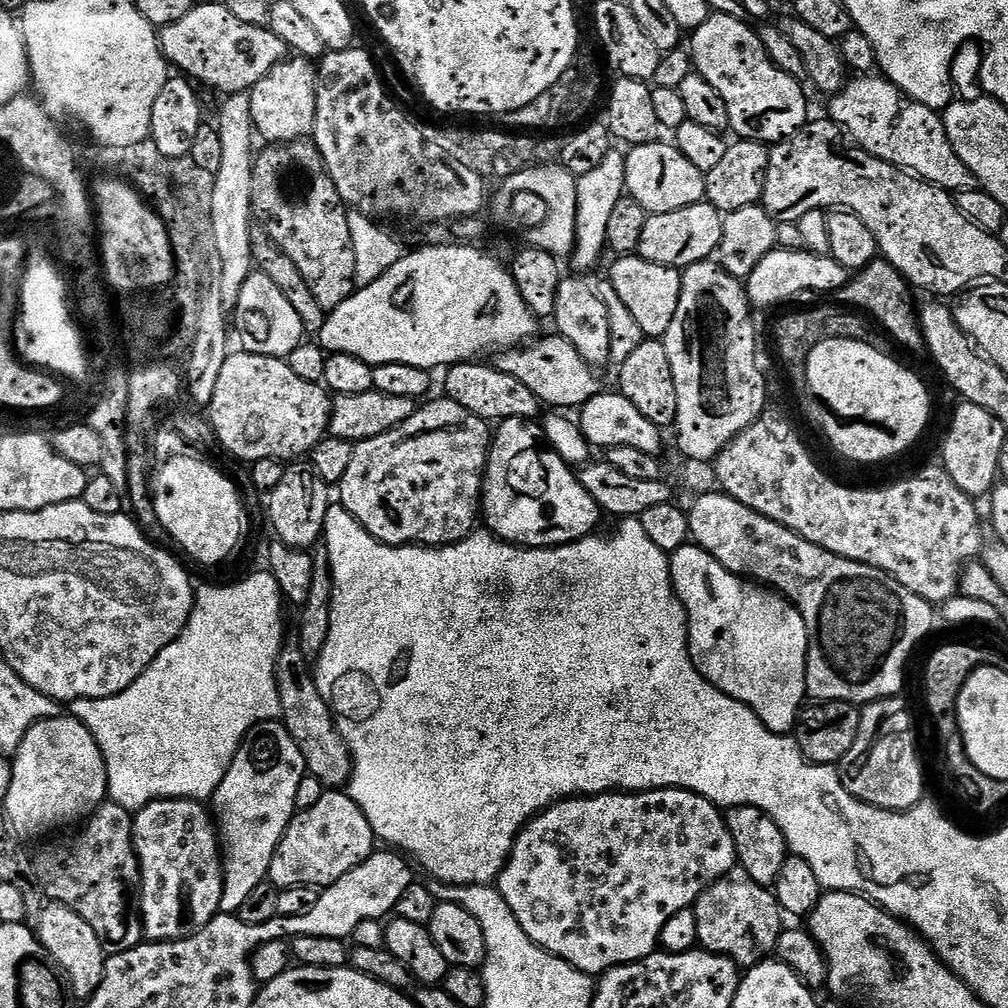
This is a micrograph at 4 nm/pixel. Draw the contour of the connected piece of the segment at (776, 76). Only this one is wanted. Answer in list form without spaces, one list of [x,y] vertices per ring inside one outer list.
[[[718,12],[709,15],[708,20],[691,33],[690,40],[695,71],[706,78],[706,82],[710,82],[710,86],[714,86],[718,94],[722,94],[726,110],[730,110],[730,129],[733,133],[737,132],[735,135],[739,139],[757,140],[760,144],[771,146],[781,140],[788,140],[809,123],[808,100],[804,97],[805,85],[775,64],[760,41],[759,31],[751,23]]]

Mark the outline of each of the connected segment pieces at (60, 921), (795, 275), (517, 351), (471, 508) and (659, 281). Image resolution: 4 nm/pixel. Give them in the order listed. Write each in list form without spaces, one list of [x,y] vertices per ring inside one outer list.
[[[48,902],[45,905],[36,924],[34,923],[40,947],[46,953],[47,959],[60,969],[71,995],[73,992],[80,1002],[88,1000],[94,994],[94,990],[98,990],[104,977],[106,953],[102,942],[98,942],[98,934],[94,934],[90,922],[86,922],[82,914],[74,914],[74,910],[70,910],[64,904]]]
[[[777,250],[766,254],[762,262],[746,278],[746,291],[749,301],[757,309],[768,308],[771,304],[780,304],[799,292],[812,292],[817,288],[820,292],[835,293],[850,279],[849,269],[843,268],[831,256],[816,256],[813,252],[799,250],[800,252],[783,252]]]
[[[551,334],[545,340],[533,339],[518,348],[505,348],[495,353],[494,366],[500,372],[510,374],[510,378],[518,378],[518,382],[526,382],[526,387],[534,390],[541,405],[552,410],[579,410],[584,403],[602,390],[597,373],[584,361],[582,354],[559,334]]]
[[[439,398],[440,400],[429,399],[429,404],[421,403],[416,412],[402,422],[402,426],[394,426],[386,434],[378,434],[378,438],[362,440],[354,447],[354,458],[350,462],[346,475],[338,485],[340,492],[339,507],[345,508],[359,524],[369,532],[376,540],[382,544],[394,544],[397,546],[439,546],[441,544],[456,544],[460,540],[465,540],[471,536],[478,528],[478,517],[482,512],[482,493],[484,490],[484,473],[488,466],[488,449],[492,446],[493,433],[490,431],[489,421],[478,418],[466,410],[456,400]]]
[[[639,254],[622,256],[615,262],[617,264],[612,268],[610,279],[622,298],[623,305],[630,310],[645,337],[663,338],[666,330],[670,330],[670,322],[674,322],[674,314],[678,311],[678,300],[682,294],[681,269],[646,262]]]

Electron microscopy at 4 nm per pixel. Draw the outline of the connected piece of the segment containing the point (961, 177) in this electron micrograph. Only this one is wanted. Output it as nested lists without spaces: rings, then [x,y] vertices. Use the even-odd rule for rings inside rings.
[[[857,75],[849,79],[844,89],[835,93],[829,100],[832,101],[828,104],[827,115],[832,123],[837,124],[846,133],[855,147],[866,150],[874,158],[890,162],[895,168],[902,168],[905,172],[928,181],[929,184],[935,184],[937,188],[942,188],[949,194],[977,188],[974,174],[964,165],[962,158],[954,154],[954,146],[950,146],[943,115],[935,108],[911,100],[907,92],[903,92],[896,84],[891,84],[883,75]]]

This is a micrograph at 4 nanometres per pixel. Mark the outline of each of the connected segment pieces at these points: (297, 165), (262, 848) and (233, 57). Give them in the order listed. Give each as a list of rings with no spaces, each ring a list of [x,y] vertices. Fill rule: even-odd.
[[[311,139],[291,140],[289,144],[268,144],[265,149],[261,156],[259,153],[255,157],[252,165],[252,211],[255,219],[286,254],[286,258],[298,266],[318,306],[322,306],[324,313],[330,313],[342,306],[342,302],[346,302],[346,298],[350,298],[357,289],[354,246],[347,222],[349,209],[338,194],[334,178],[330,178],[326,162]]]
[[[279,719],[256,724],[244,735],[226,778],[210,801],[224,865],[221,913],[239,913],[247,896],[268,880],[274,850],[278,850],[278,842],[282,842],[298,811],[298,782],[302,782],[305,774],[302,750],[294,746],[294,738],[290,738]]]
[[[223,2],[197,3],[186,18],[163,25],[158,35],[160,49],[173,69],[181,68],[185,77],[196,82],[201,80],[223,94],[240,94],[251,90],[267,74],[270,67],[268,56],[279,57],[285,51],[283,42],[273,34],[271,27],[250,26],[250,22],[234,18]]]

